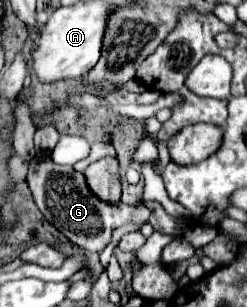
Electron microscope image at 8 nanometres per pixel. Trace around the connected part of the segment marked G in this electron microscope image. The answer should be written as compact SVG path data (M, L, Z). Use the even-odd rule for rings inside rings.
M34 158L30 162L30 172L28 172L28 188L34 196L34 202L38 206L38 210L44 214L44 218L56 226L70 242L74 242L76 246L90 250L90 252L102 252L112 238L112 232L124 224L146 224L150 218L150 208L144 204L106 204L102 200L98 200L84 182L84 176L80 172L74 172L72 166L60 166L50 162L48 158Z

